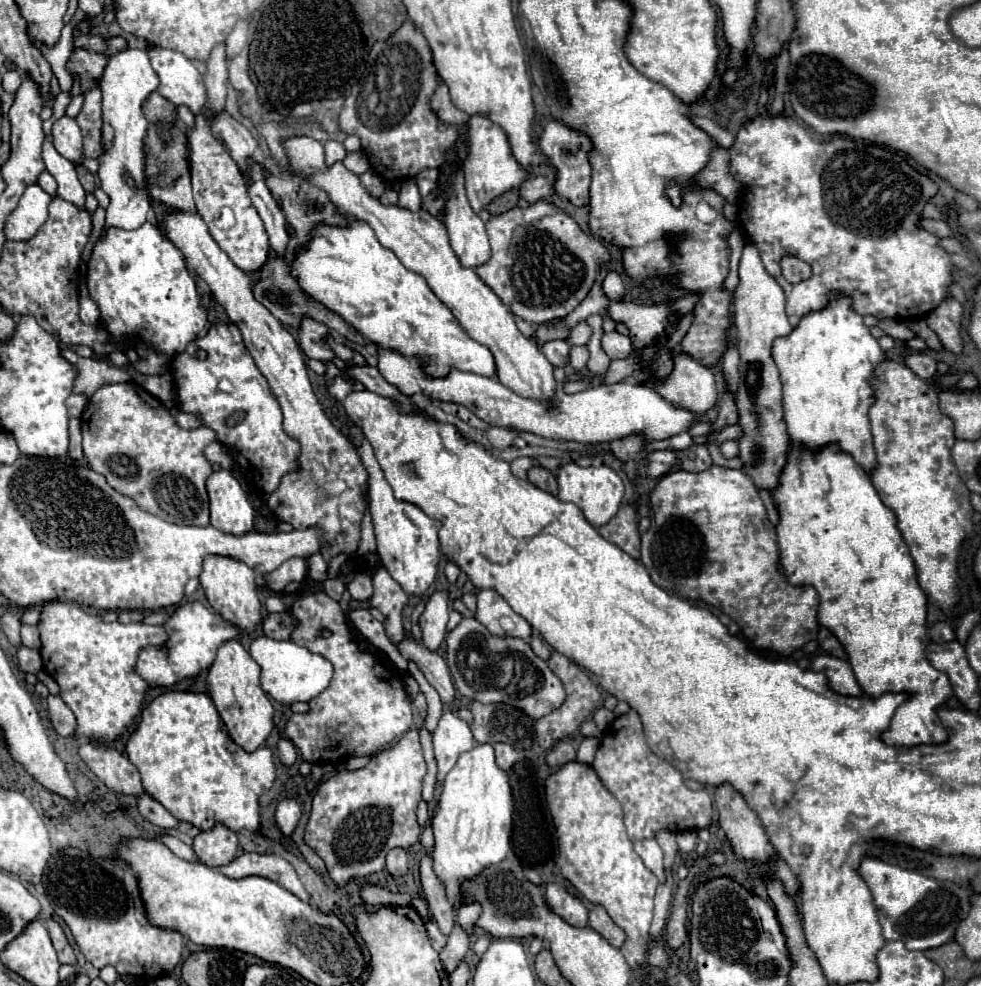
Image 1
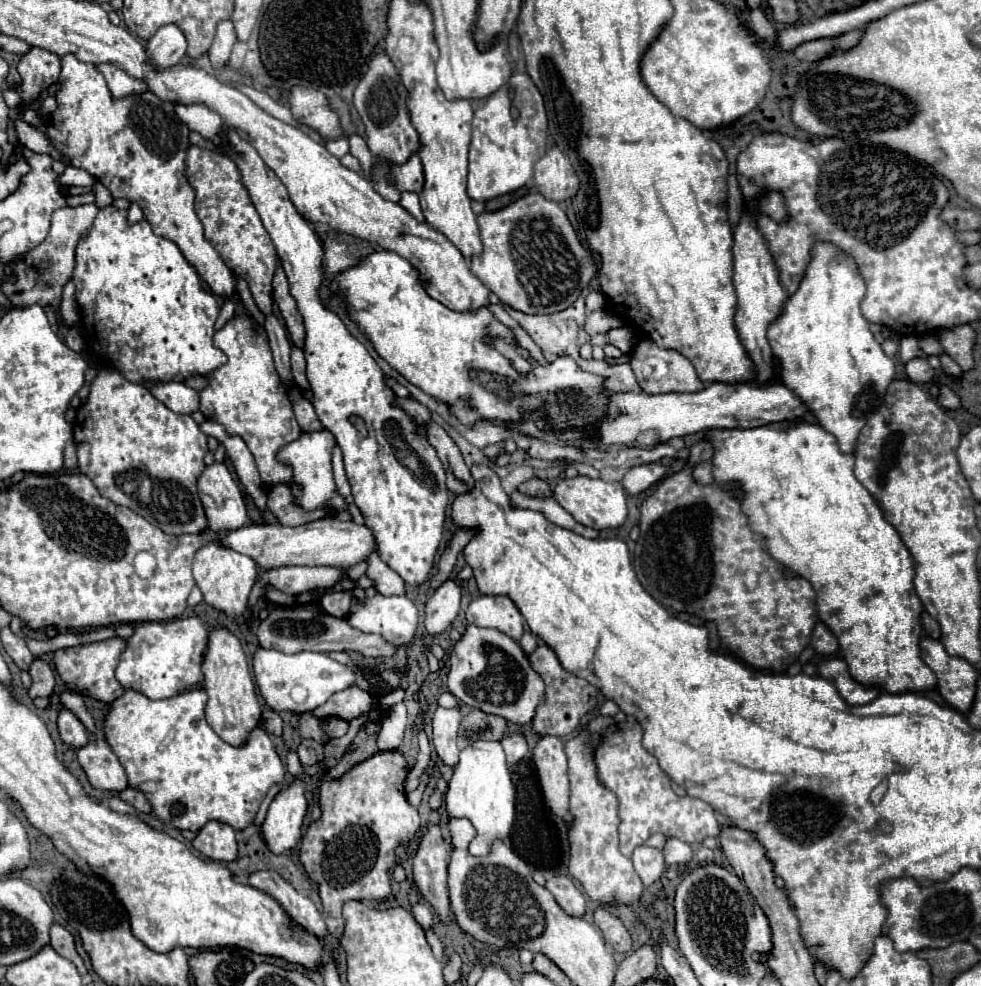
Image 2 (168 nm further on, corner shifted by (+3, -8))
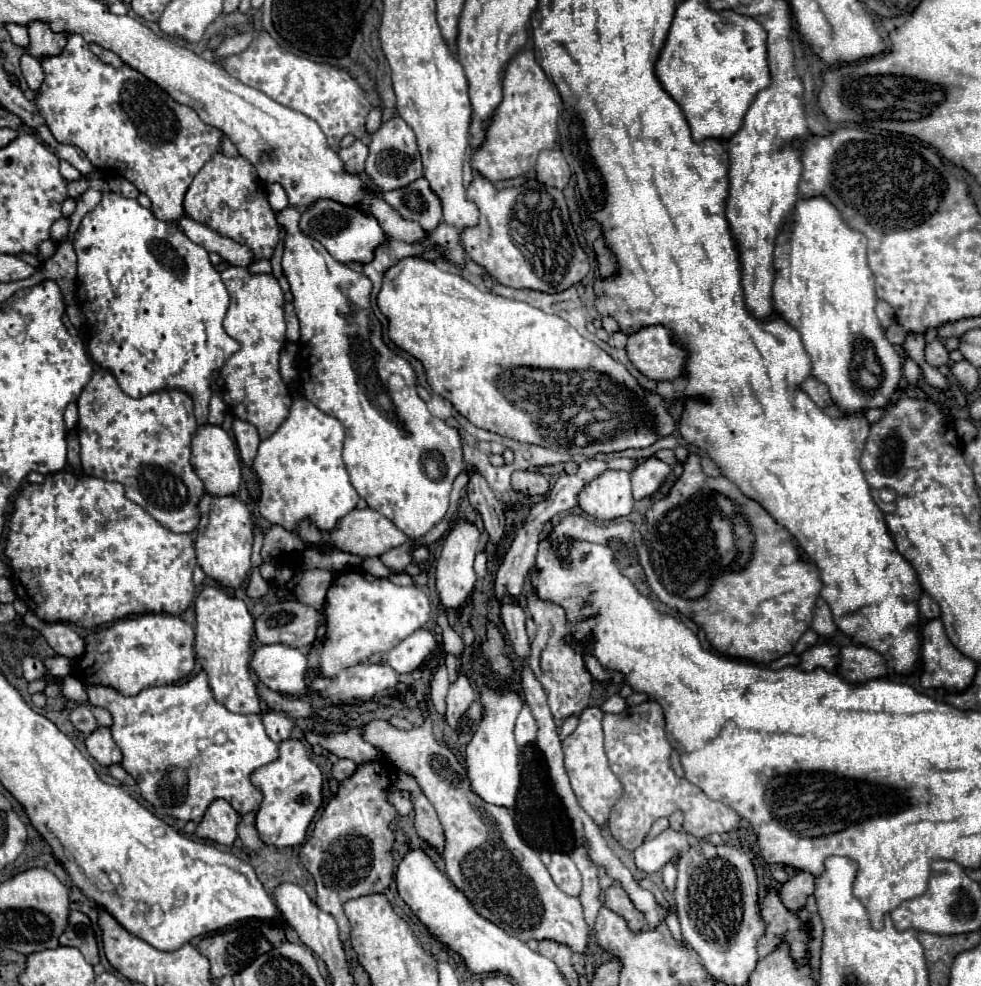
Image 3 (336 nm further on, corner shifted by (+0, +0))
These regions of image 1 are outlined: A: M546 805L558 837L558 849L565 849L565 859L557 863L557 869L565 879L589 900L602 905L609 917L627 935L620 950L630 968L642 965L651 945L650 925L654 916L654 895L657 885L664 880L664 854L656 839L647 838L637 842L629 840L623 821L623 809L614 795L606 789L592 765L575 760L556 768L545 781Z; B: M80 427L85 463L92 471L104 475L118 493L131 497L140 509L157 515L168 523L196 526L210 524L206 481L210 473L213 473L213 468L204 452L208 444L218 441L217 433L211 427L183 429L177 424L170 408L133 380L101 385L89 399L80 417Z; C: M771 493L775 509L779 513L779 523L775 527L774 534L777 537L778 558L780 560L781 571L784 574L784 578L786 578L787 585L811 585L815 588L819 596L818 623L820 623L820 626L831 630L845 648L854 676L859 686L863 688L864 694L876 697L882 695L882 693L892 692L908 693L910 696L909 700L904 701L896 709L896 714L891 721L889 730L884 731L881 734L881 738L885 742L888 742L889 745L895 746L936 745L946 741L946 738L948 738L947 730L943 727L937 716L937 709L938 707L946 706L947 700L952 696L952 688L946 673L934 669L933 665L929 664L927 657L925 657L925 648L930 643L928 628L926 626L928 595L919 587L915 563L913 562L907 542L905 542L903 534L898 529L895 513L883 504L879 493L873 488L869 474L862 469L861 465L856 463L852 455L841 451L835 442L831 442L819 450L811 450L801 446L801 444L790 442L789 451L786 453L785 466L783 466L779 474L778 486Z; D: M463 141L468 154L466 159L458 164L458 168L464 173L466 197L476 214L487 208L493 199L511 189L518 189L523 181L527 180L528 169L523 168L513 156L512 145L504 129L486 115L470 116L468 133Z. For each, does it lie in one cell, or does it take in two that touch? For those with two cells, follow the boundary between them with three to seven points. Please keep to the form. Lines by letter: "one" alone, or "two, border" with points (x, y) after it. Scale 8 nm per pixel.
A: two, border (634, 842), (633, 848), (636, 854), (660, 881)
B: one
C: one
D: one

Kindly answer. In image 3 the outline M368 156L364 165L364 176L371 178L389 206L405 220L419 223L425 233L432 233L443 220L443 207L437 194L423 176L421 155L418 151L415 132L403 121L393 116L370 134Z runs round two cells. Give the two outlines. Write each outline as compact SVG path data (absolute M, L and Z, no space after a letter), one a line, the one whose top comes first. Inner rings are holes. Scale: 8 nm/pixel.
M393 116L381 124L375 133L370 134L367 144L368 156L364 165L364 176L371 178L378 190L394 191L406 187L423 176L422 160L415 132L402 117Z
M425 176L419 177L406 187L394 191L382 191L381 196L389 206L397 210L397 213L405 220L419 223L425 233L432 233L443 220L443 207L437 194L425 180Z

